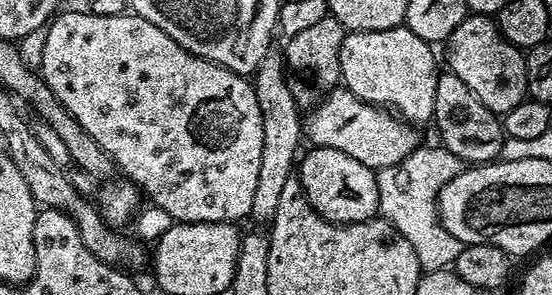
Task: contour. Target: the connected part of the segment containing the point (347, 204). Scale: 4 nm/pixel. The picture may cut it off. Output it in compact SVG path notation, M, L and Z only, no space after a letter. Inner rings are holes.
M315 146L309 149L308 153L305 151L299 157L298 175L312 209L323 220L328 220L332 224L353 224L359 220L373 219L380 206L376 172L362 166L362 162L350 158L350 154L342 154L342 150Z

